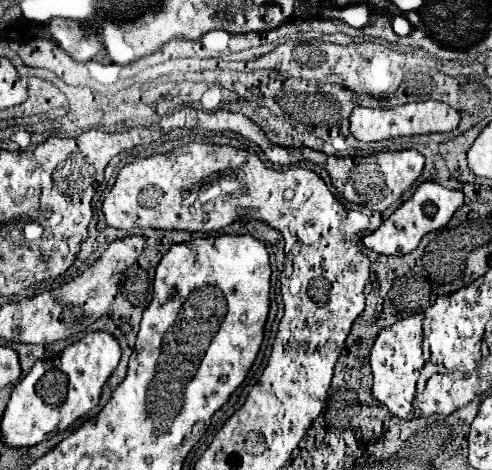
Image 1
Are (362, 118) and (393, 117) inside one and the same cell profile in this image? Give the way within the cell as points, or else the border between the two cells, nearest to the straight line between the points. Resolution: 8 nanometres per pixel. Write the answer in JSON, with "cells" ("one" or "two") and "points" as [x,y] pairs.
{"cells":"one","points":[[378,121]]}

